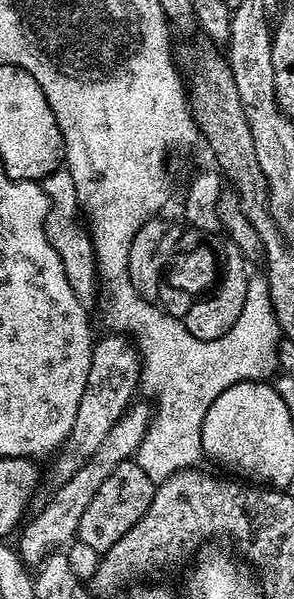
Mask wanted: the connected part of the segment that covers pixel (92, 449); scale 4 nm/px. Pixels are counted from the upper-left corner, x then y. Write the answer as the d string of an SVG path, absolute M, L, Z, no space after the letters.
M125 336L105 337L109 338L96 339L91 368L87 372L87 384L79 400L79 412L75 412L73 430L69 433L67 445L56 451L49 471L46 474L44 471L43 479L31 499L34 511L42 510L49 498L55 496L55 492L59 492L59 488L63 488L63 484L67 484L67 480L71 480L71 476L75 476L75 472L79 472L79 468L83 468L91 456L95 456L95 452L99 452L99 444L103 444L107 432L115 428L119 416L134 401L133 392L138 391L141 374L141 359L136 345Z

